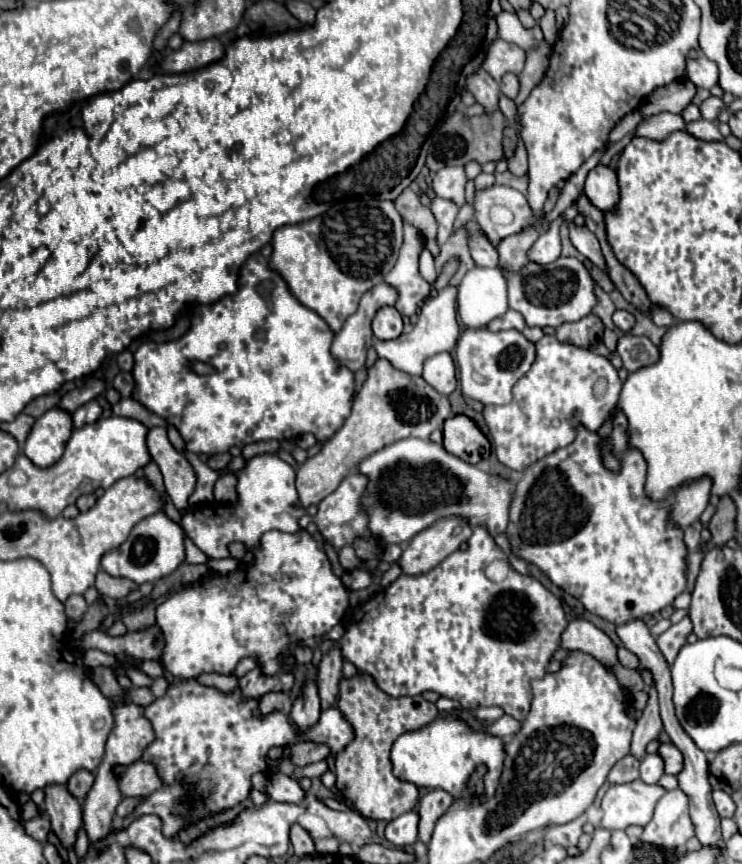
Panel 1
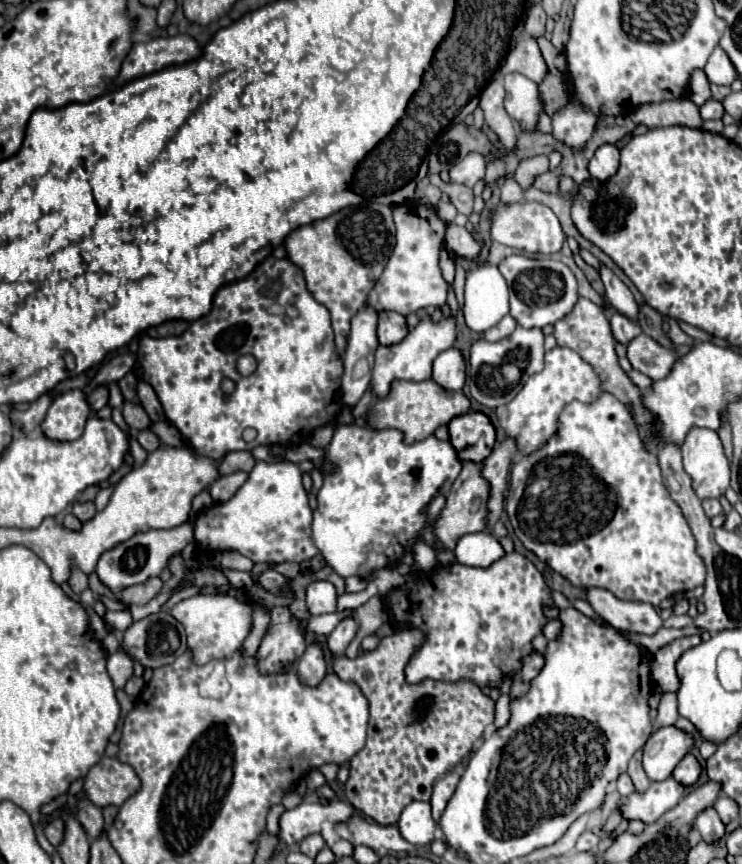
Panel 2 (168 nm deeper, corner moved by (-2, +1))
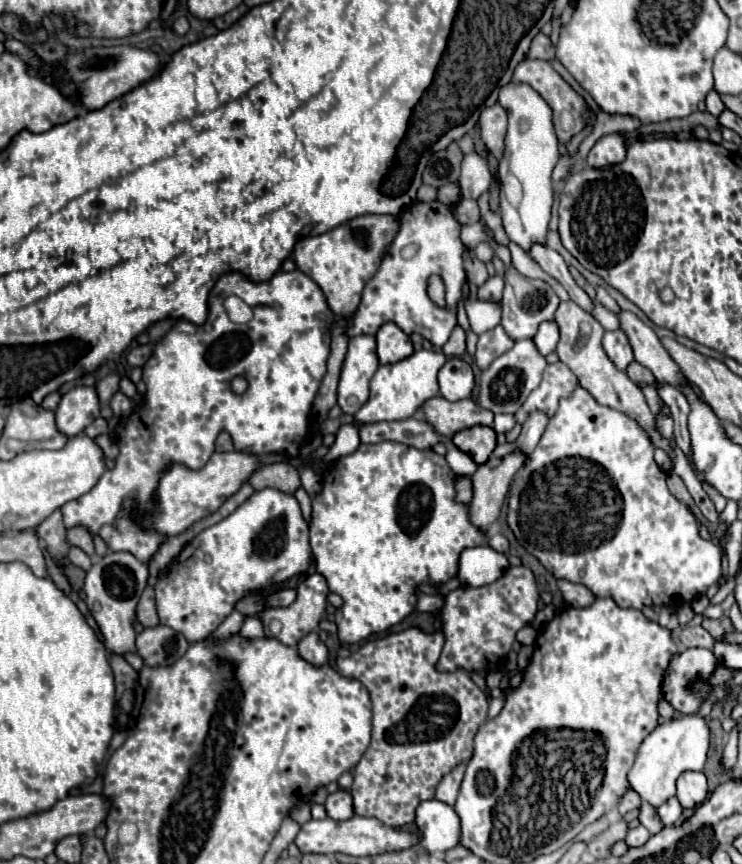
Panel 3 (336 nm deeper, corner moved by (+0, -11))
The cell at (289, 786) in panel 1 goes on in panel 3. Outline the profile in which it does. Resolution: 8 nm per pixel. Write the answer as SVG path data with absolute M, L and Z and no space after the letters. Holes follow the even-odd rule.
M338 789L337 792L328 795L324 806L327 816L336 821L347 820L354 815L352 795L344 789Z

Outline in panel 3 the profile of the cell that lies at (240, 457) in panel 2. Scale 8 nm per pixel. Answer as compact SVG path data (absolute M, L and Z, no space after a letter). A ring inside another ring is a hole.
M272 463L262 469L258 469L250 481L248 481L256 491L264 487L276 487L278 491L294 495L296 489L300 487L300 469L288 463Z

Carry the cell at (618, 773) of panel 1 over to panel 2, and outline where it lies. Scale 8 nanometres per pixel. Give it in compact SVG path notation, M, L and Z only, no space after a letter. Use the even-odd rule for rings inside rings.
M622 773L622 775L616 779L616 789L618 789L618 793L620 793L622 797L626 797L626 795L630 795L630 793L634 791L634 783L632 783L632 779L630 779L628 773Z

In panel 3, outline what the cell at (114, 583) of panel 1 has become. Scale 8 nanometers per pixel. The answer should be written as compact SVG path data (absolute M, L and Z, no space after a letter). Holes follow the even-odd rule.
M146 587L138 609L136 609L136 619L144 625L144 627L156 627L158 625L158 615L156 615L156 603L154 603L154 589Z

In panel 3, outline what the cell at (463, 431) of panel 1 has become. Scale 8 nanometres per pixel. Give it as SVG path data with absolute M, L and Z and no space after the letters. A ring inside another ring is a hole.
M476 425L476 427L470 427L470 429L458 431L452 441L460 451L468 453L478 465L482 465L482 463L488 461L490 453L496 447L496 433L494 433L492 427Z

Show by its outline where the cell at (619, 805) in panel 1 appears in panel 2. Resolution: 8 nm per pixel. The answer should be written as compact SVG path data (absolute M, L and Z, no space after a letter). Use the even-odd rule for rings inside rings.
M670 777L660 783L650 783L650 787L642 793L634 791L632 795L624 797L616 809L628 821L640 819L642 823L650 825L656 823L666 811L676 807L682 795L684 795L684 787Z

